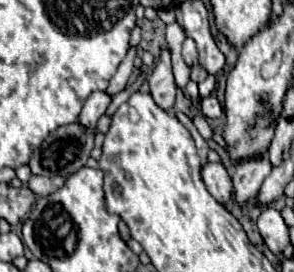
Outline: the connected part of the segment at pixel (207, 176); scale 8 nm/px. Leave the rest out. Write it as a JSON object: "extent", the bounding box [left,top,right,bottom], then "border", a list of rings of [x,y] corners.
{"extent":[201,163,233,203],"border":[[[207,163],[201,169],[201,177],[203,183],[207,187],[207,191],[219,201],[219,203],[227,203],[233,195],[233,183],[229,173],[225,171],[225,167],[221,163]]]}

